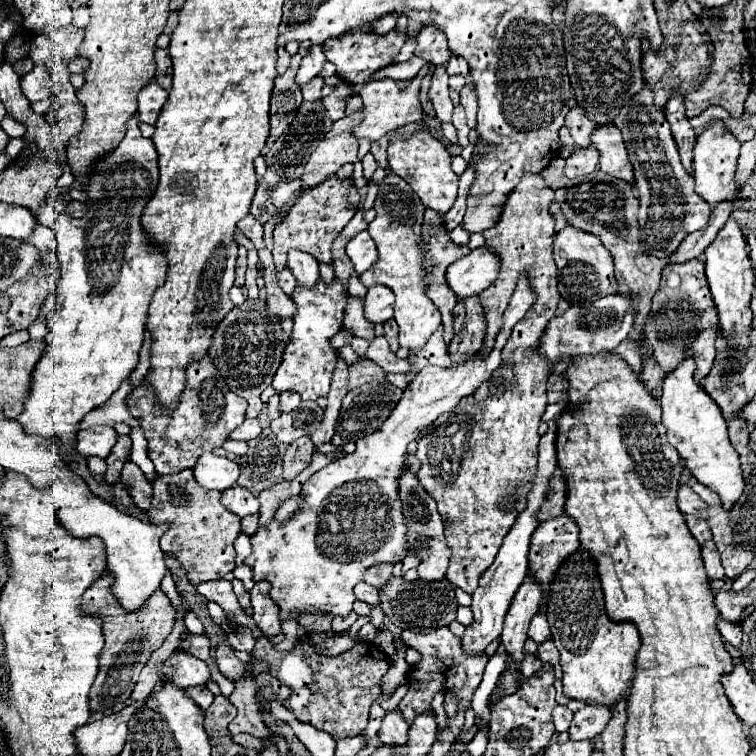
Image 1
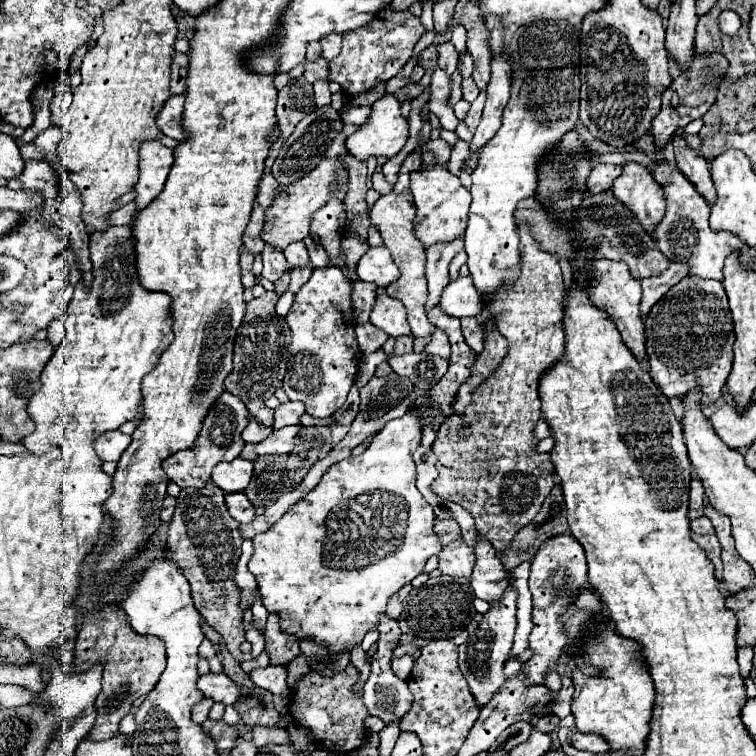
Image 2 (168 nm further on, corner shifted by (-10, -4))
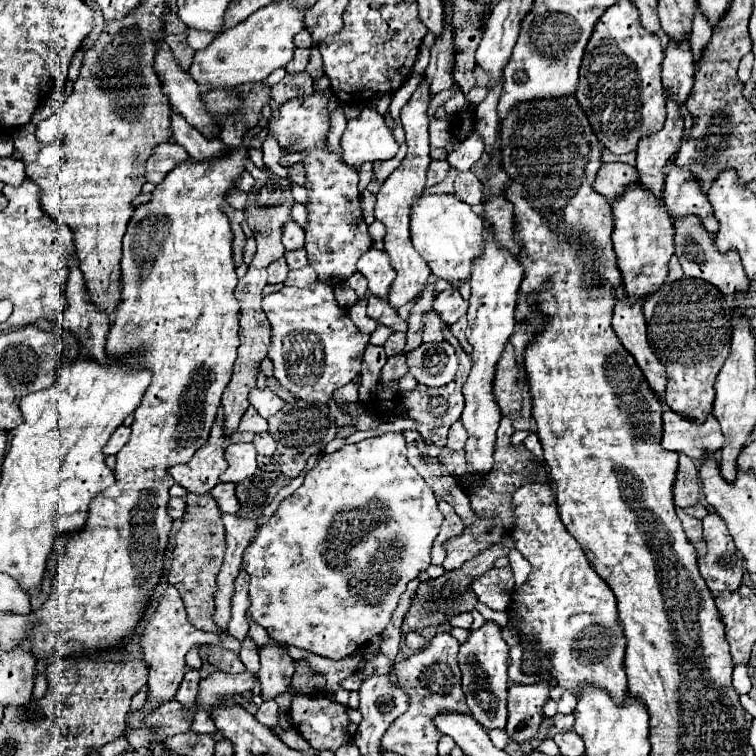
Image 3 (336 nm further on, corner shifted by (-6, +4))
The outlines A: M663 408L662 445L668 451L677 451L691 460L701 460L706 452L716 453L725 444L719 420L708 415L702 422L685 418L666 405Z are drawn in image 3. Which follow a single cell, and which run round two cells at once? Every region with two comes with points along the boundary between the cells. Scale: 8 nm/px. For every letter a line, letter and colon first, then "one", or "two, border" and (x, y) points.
A: one

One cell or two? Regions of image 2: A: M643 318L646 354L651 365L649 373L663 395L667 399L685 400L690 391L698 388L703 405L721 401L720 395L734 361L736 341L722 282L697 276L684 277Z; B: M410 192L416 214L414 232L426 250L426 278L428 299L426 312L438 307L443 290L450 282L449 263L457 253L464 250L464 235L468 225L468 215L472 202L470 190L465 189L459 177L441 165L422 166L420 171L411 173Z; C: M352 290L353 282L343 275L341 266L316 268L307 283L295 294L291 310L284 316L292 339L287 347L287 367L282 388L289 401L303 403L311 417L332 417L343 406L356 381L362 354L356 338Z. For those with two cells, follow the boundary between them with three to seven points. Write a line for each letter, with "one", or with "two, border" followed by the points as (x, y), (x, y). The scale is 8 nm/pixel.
A: one
B: two, border (462, 239), (460, 237), (449, 242), (432, 245), (426, 250)
C: one

